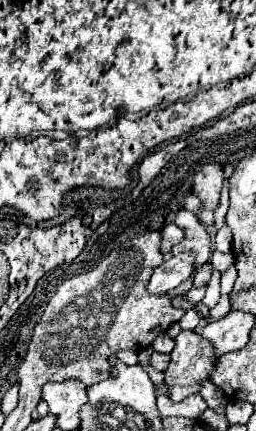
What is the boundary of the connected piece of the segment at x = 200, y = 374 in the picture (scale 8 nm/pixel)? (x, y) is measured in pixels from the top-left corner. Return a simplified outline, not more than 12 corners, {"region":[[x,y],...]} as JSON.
{"region":[[195,331],[175,337],[165,383],[171,401],[199,395],[217,365]]}

